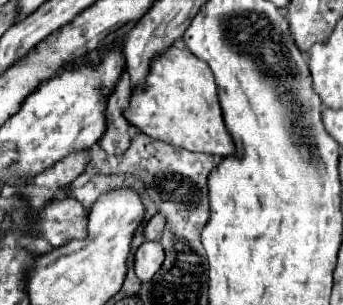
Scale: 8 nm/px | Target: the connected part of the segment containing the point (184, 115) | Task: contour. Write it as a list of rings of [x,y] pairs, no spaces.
[[[175,45],[165,49],[165,53],[151,59],[151,67],[145,77],[145,83],[131,89],[129,107],[123,109],[123,117],[127,117],[127,121],[131,125],[135,125],[141,133],[149,135],[151,139],[165,141],[165,143],[171,143],[181,149],[211,153],[211,155],[219,155],[219,157],[227,157],[227,153],[235,151],[231,135],[227,133],[225,123],[223,123],[221,107],[217,101],[217,85],[213,81],[213,73],[211,73],[209,65],[203,63],[201,59],[197,59],[187,49],[177,49]]]

